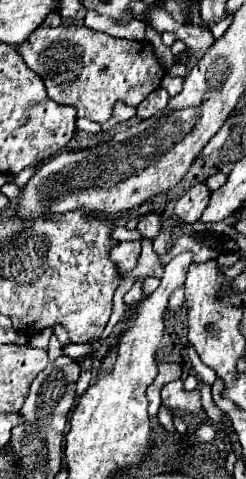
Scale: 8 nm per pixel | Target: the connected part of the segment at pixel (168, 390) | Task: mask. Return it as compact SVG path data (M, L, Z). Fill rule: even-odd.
M172 381L168 385L164 385L162 389L162 403L170 409L170 411L190 411L200 415L202 413L202 405L200 405L200 393L192 391L186 393L182 389L182 381Z

